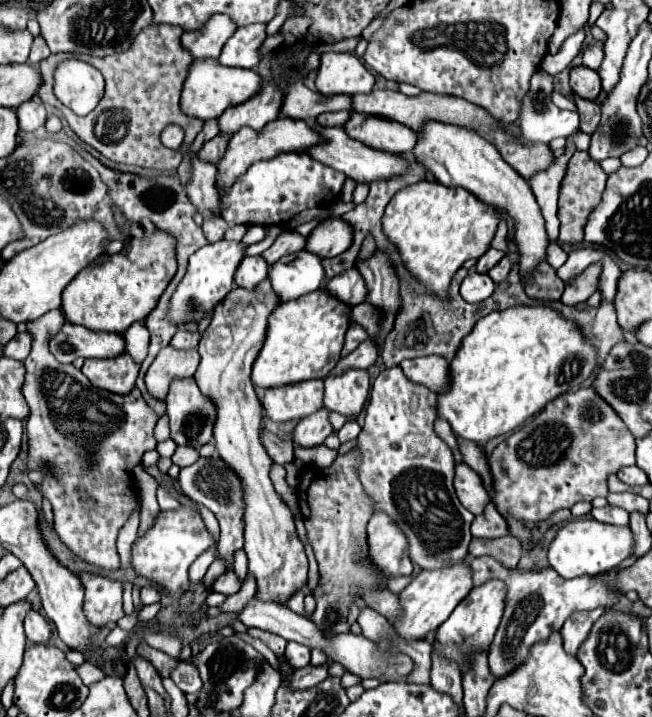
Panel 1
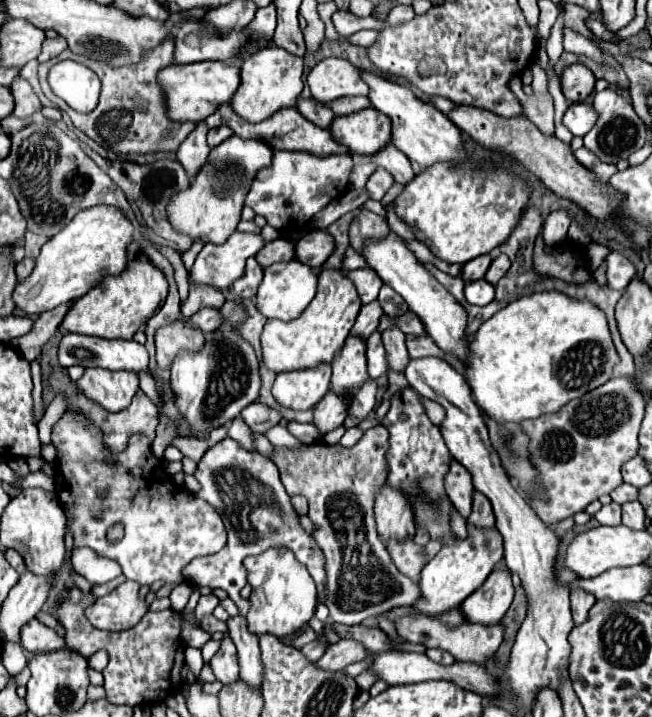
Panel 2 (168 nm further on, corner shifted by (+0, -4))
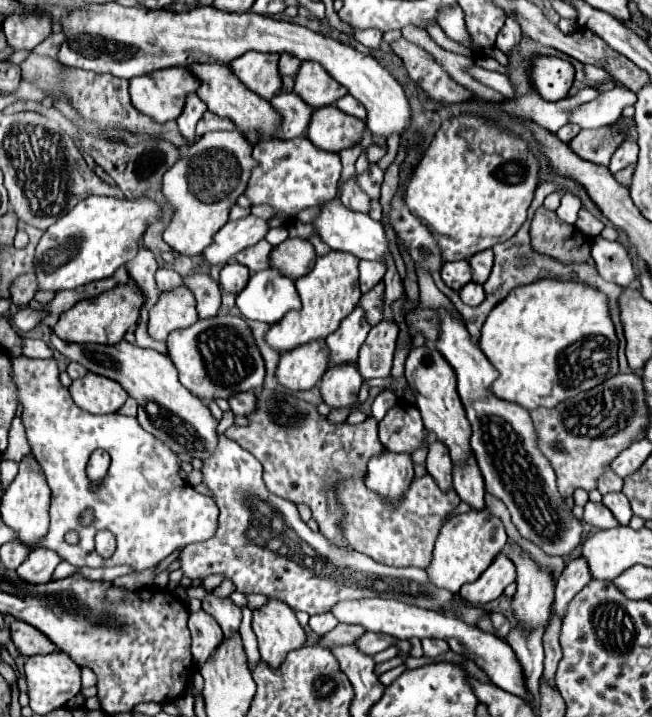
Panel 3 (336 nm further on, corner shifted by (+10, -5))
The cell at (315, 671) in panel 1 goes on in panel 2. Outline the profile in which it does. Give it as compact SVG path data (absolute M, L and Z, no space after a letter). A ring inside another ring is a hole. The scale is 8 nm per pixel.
M339 640L337 644L331 644L327 648L327 652L315 662L315 666L321 670L327 670L327 672L339 672L347 664L359 662L365 656L367 656L367 650L363 644L359 644L355 640Z

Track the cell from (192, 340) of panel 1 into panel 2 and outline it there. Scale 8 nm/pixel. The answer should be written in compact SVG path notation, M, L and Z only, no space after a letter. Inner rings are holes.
M201 308L195 316L185 318L185 326L187 328L197 328L203 334L207 334L211 330L217 330L219 324L221 324L221 314L215 308Z

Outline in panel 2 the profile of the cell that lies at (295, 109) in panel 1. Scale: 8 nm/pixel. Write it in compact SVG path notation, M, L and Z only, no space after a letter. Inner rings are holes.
M345 96L345 98L333 100L333 102L325 104L325 106L327 106L329 110L333 110L337 116L347 116L347 114L359 112L359 110L363 110L363 108L369 108L371 102L369 102L369 98L365 98L365 96L355 96L355 98Z

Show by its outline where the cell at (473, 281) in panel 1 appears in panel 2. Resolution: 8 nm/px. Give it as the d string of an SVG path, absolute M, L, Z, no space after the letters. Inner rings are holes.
M475 280L465 284L465 298L469 304L487 306L495 298L495 288L487 280Z

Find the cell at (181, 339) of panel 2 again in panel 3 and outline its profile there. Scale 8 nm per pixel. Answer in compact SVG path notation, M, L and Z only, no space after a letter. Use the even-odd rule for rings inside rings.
M173 287L163 291L149 311L149 335L153 339L167 339L175 329L189 327L197 321L195 297L187 287Z

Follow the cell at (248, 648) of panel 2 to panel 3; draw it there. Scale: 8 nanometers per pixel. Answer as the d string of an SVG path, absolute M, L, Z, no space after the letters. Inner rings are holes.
M209 591L201 601L203 611L213 615L217 623L221 625L225 635L231 635L235 629L239 629L241 623L241 609L229 599L229 597L217 597L213 591Z

